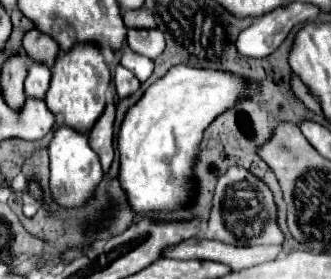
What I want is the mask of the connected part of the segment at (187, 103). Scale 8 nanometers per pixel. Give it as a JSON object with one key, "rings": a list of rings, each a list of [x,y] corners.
{"rings":[[[173,66],[163,78],[153,82],[143,98],[129,108],[125,120],[119,130],[119,182],[127,194],[129,206],[135,214],[149,214],[149,212],[171,212],[185,206],[195,194],[193,182],[193,168],[197,164],[199,146],[203,140],[205,128],[225,110],[233,108],[241,100],[251,100],[259,92],[257,80],[239,78],[233,72],[225,70],[209,70],[209,68],[189,68],[189,66]]]}

